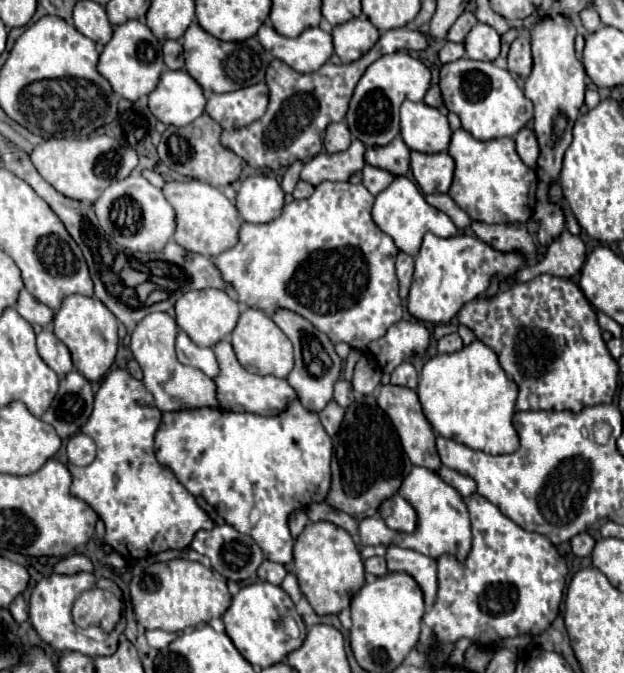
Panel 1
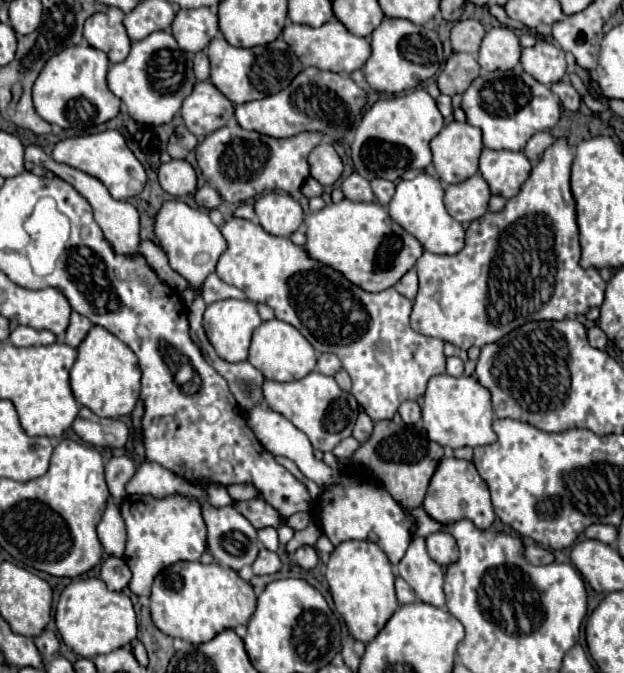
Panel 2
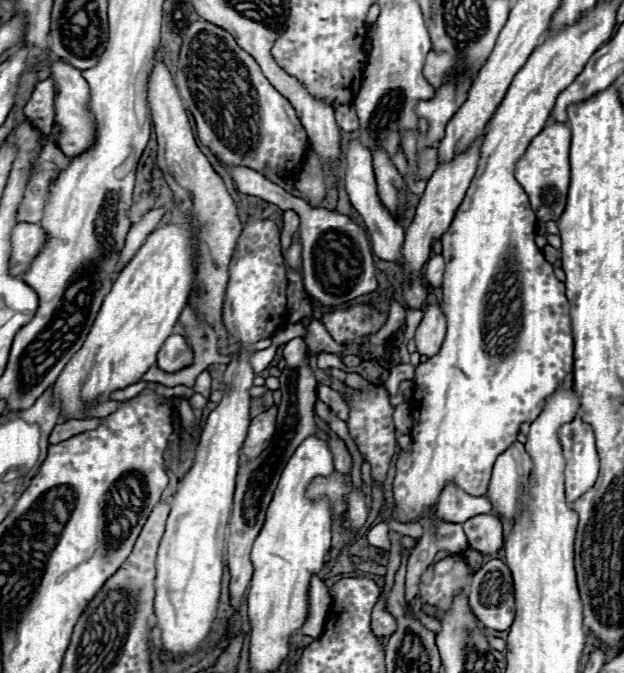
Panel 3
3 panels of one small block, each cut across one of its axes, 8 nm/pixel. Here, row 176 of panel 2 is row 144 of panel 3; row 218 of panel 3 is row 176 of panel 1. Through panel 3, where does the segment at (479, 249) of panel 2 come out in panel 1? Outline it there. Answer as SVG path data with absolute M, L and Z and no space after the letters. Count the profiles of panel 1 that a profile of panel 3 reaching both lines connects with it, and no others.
M562 14L544 16L540 18L540 22L536 22L530 28L534 66L530 76L526 78L524 94L534 104L534 132L542 150L536 170L540 184L538 184L536 208L534 208L534 220L540 224L538 242L542 246L548 246L564 230L564 214L558 206L554 206L548 200L548 184L558 178L564 152L572 142L572 126L576 122L580 106L584 104L586 72L582 62L574 54L574 36L576 36L574 22Z

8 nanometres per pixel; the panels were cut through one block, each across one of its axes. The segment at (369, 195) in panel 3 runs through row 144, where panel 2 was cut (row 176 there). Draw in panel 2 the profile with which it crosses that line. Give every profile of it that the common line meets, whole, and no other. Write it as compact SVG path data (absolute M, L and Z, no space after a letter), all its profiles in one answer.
M352 172L344 182L342 182L342 190L344 190L344 196L348 200L354 200L354 202L376 202L376 196L370 188L370 182L360 176L358 172Z

